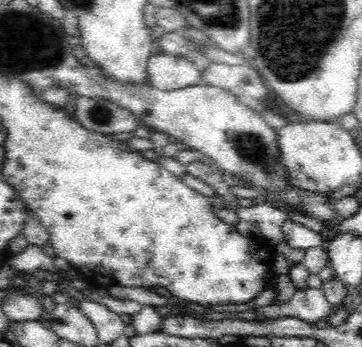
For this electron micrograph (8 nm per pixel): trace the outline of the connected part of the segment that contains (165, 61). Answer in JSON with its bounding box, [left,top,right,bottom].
[147,54,202,91]

